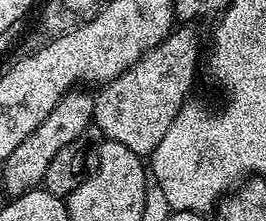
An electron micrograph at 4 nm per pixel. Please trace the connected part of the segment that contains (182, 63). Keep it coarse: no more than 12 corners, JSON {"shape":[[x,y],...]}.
{"shape":[[178,26],[104,84],[93,123],[152,155],[190,98],[201,43]]}

